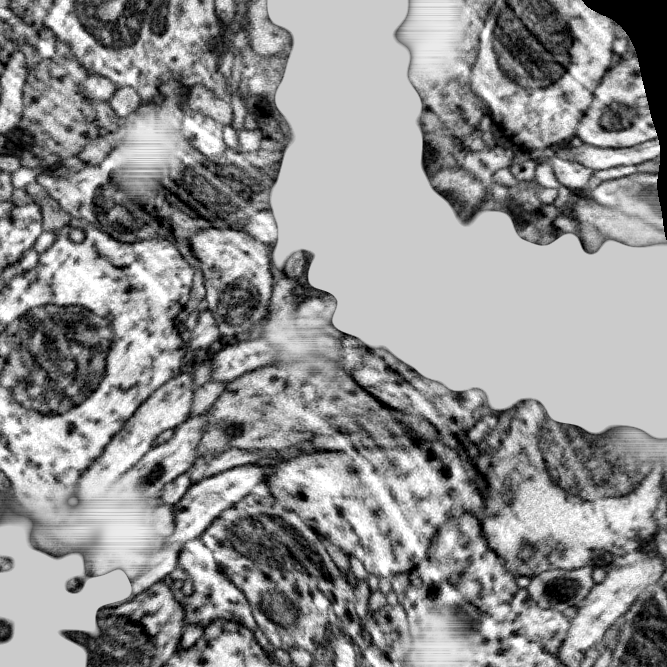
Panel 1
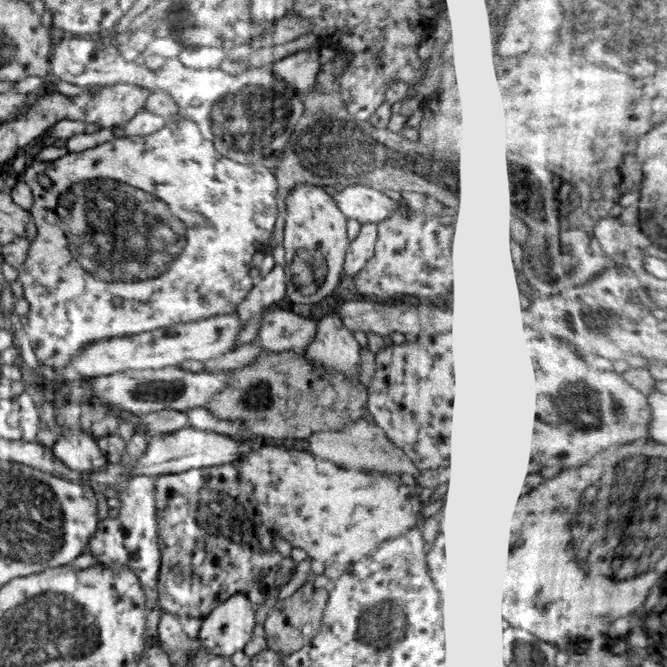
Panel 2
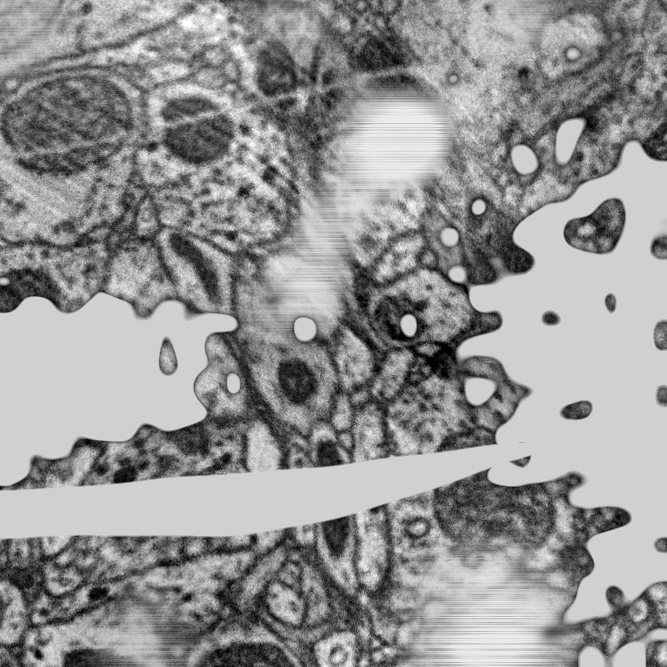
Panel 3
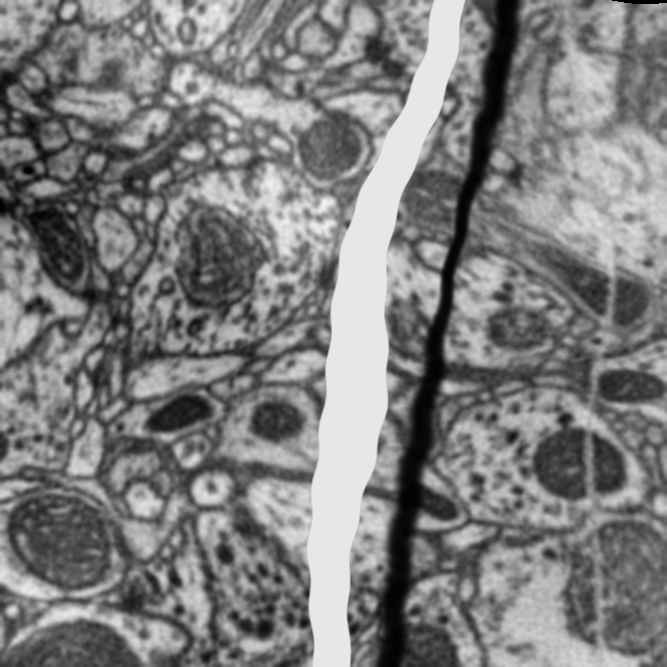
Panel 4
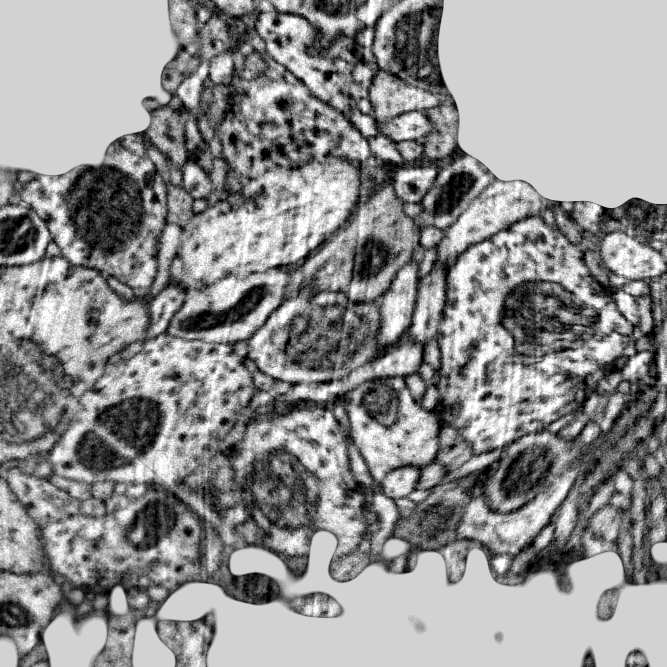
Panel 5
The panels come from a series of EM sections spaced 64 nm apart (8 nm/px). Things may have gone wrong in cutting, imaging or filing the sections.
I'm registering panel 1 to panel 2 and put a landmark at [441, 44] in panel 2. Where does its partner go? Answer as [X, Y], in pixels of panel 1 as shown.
[241, 56]

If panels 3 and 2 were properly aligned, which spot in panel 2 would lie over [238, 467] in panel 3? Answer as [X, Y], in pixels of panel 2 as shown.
[170, 481]

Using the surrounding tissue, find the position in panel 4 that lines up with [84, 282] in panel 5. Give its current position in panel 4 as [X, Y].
[490, 625]

